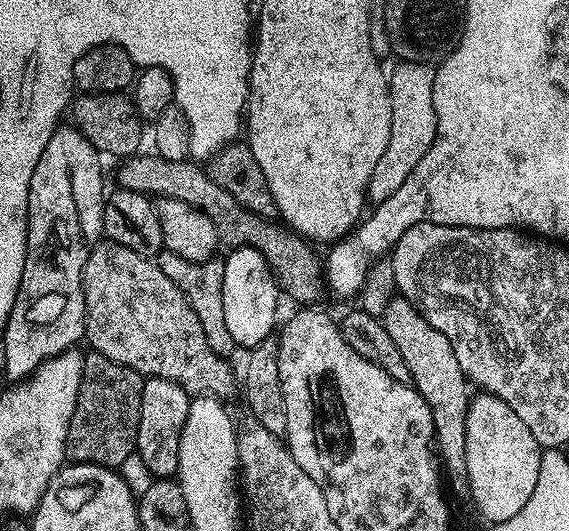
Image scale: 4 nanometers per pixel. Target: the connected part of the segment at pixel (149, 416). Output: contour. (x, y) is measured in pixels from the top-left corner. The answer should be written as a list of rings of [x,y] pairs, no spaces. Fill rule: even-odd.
[[[150,377],[142,387],[142,403],[138,419],[138,439],[136,452],[142,463],[150,467],[153,478],[172,479],[180,472],[178,451],[182,427],[186,423],[190,395],[178,383],[161,377]]]

